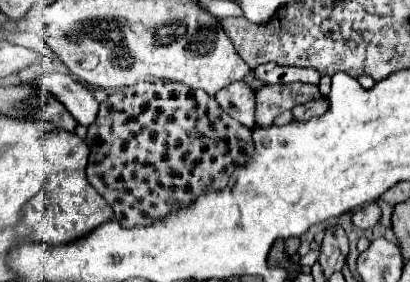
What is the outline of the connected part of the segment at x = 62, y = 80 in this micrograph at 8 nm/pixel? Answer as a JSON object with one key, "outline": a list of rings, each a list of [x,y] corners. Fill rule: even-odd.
{"outline":[[[50,73],[50,75],[42,75],[34,81],[26,81],[26,83],[48,89],[72,113],[72,117],[80,125],[88,127],[90,123],[94,123],[94,119],[98,115],[98,101],[94,99],[92,91],[86,85],[74,81],[70,75]]]}

